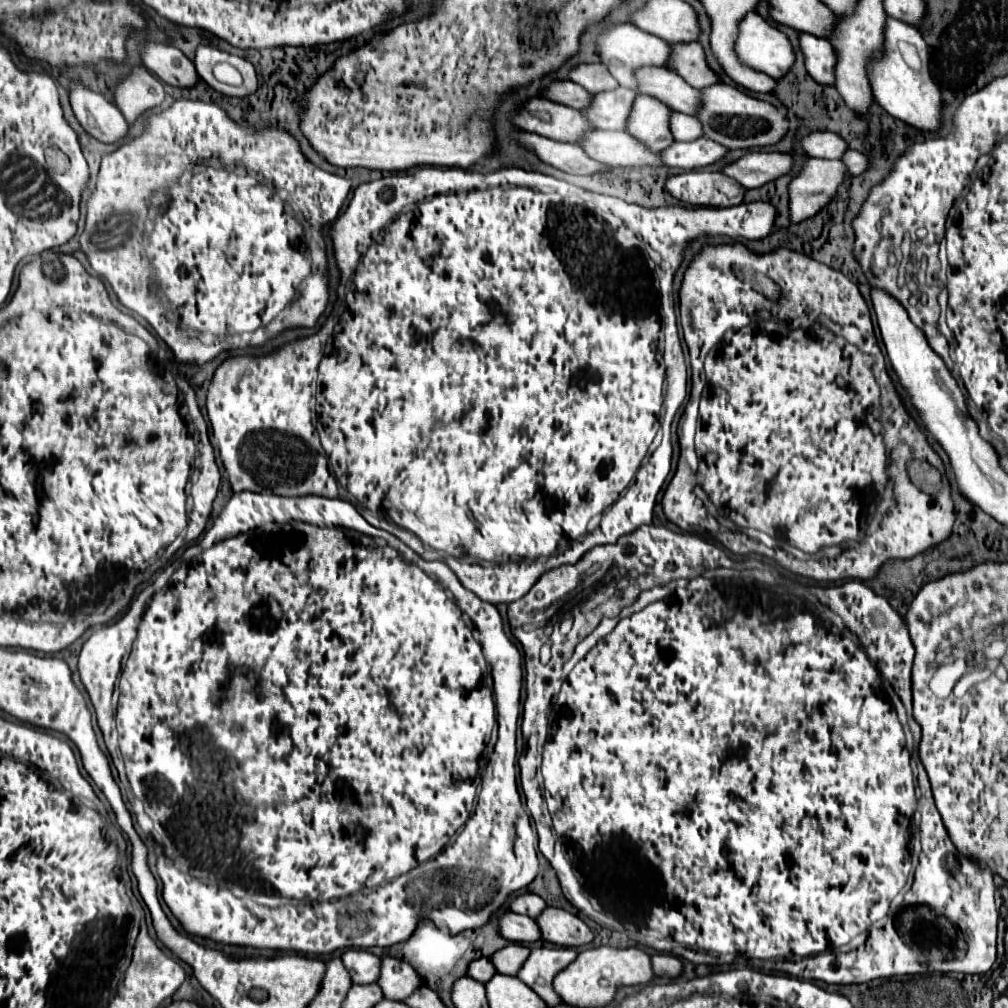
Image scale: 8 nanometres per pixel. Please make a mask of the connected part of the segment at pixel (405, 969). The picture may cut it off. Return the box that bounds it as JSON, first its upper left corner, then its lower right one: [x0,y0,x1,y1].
[379,957,423,1001]

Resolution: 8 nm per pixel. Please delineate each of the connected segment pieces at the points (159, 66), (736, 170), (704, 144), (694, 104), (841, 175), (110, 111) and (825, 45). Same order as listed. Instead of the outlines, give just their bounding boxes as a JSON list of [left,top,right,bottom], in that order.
[[141,43,199,89],[723,153,795,189],[663,139,729,169],[637,67,701,115],[789,159,849,221],[71,83,129,143],[801,35,837,85]]

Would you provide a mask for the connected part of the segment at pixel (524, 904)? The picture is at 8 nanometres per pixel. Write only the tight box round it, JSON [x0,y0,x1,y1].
[511,893,547,919]

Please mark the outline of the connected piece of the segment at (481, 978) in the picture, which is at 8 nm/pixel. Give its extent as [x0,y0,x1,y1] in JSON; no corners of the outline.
[469,957,497,983]

